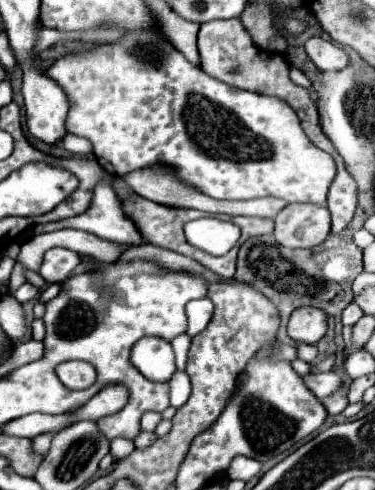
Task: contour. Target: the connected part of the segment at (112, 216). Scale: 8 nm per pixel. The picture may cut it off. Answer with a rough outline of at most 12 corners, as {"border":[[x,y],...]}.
{"border":[[106,182],[84,214],[34,226],[34,234],[80,228],[112,242],[142,246]]}

